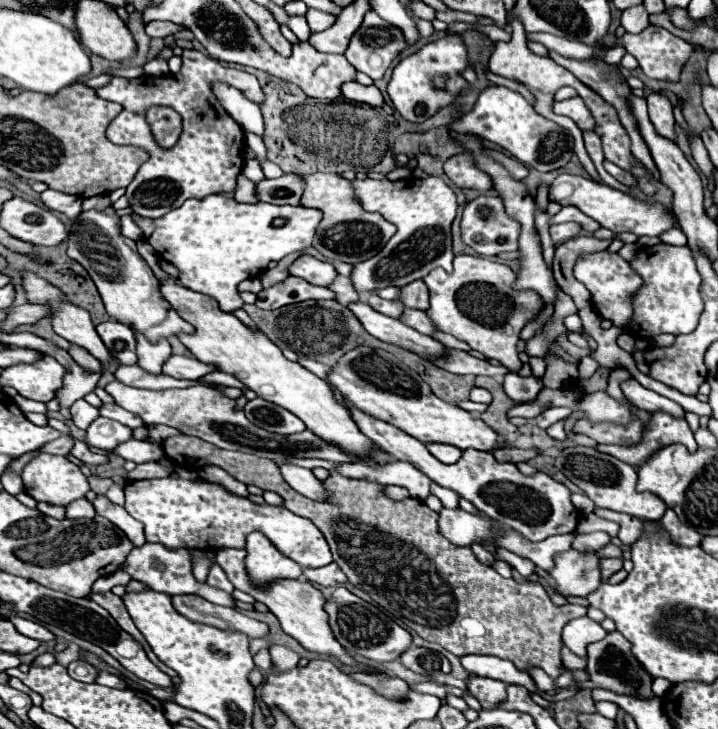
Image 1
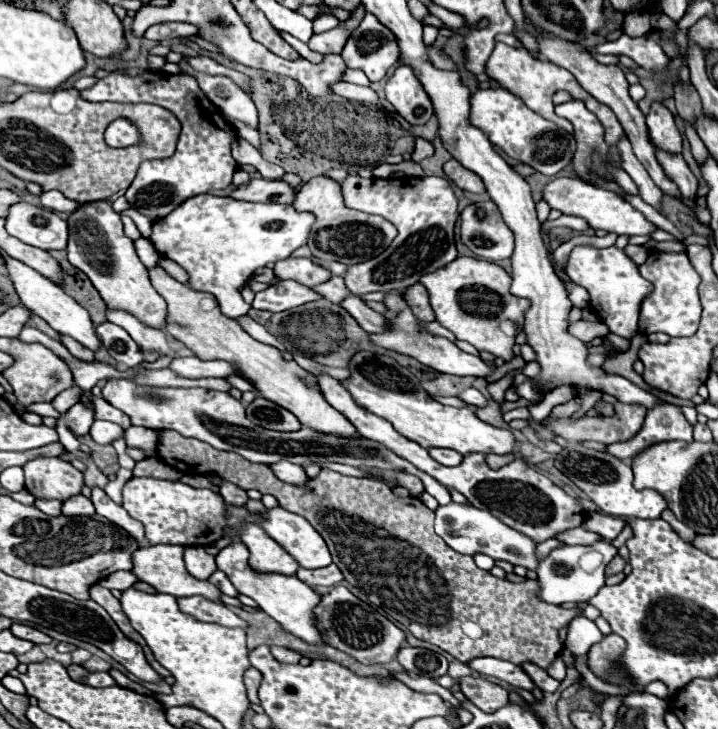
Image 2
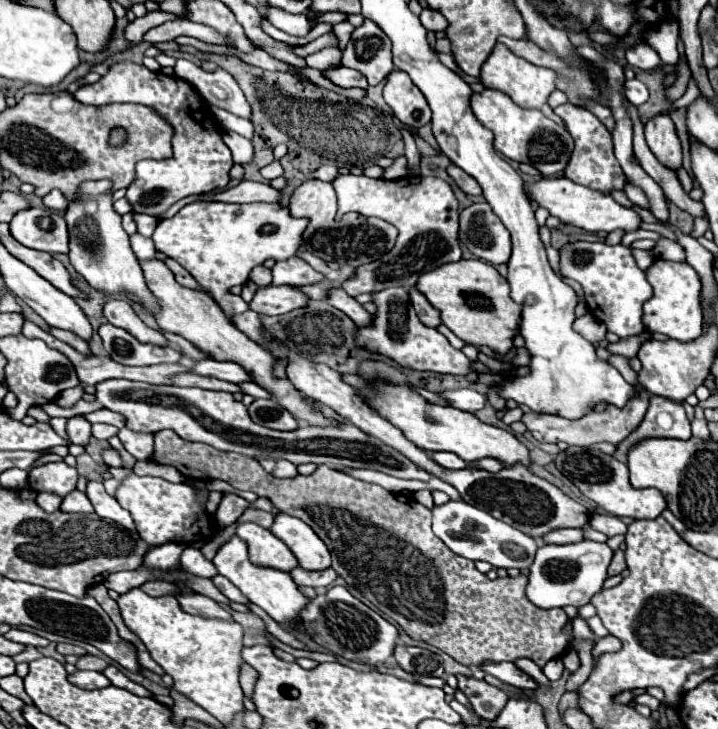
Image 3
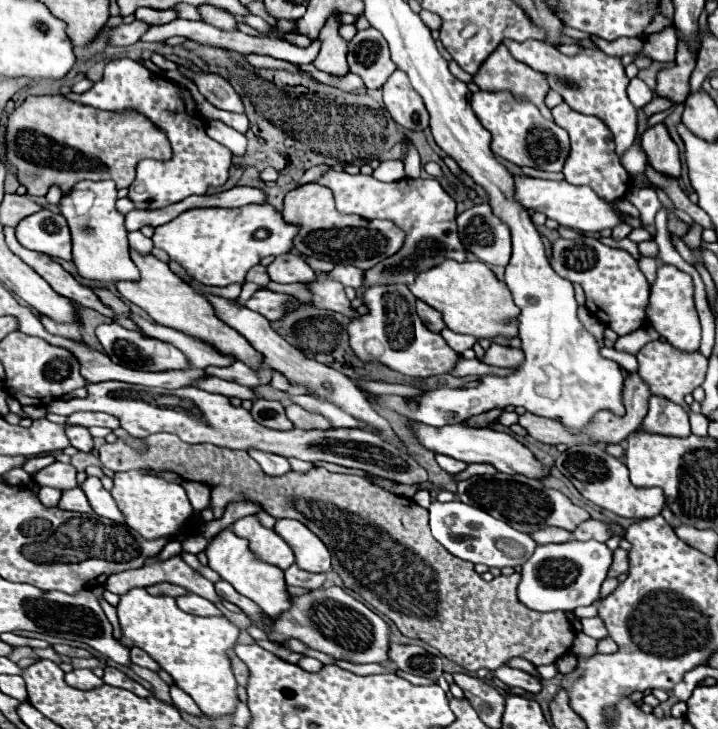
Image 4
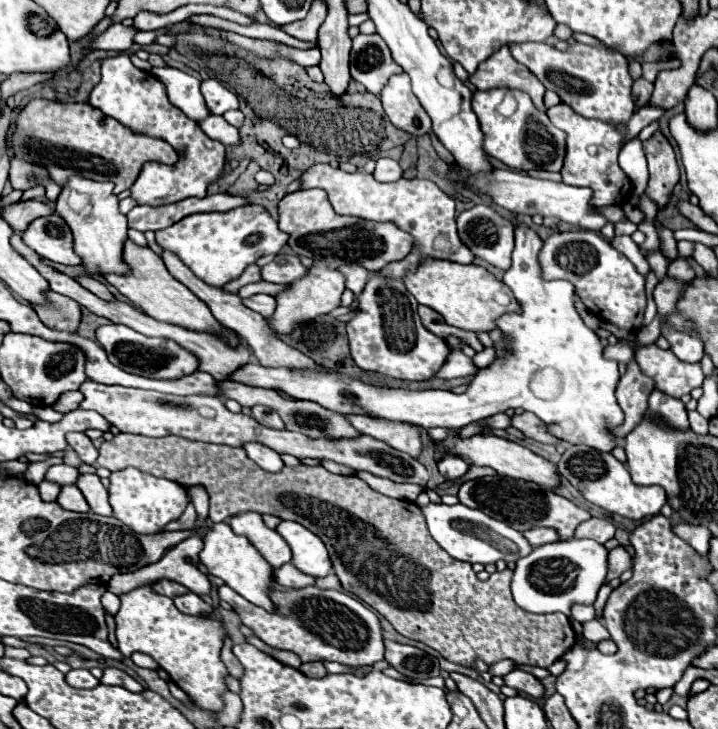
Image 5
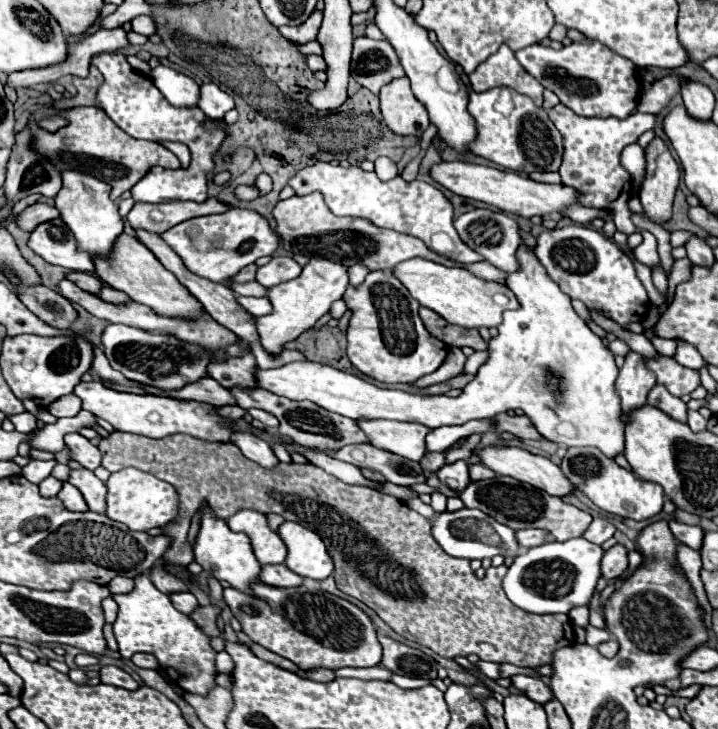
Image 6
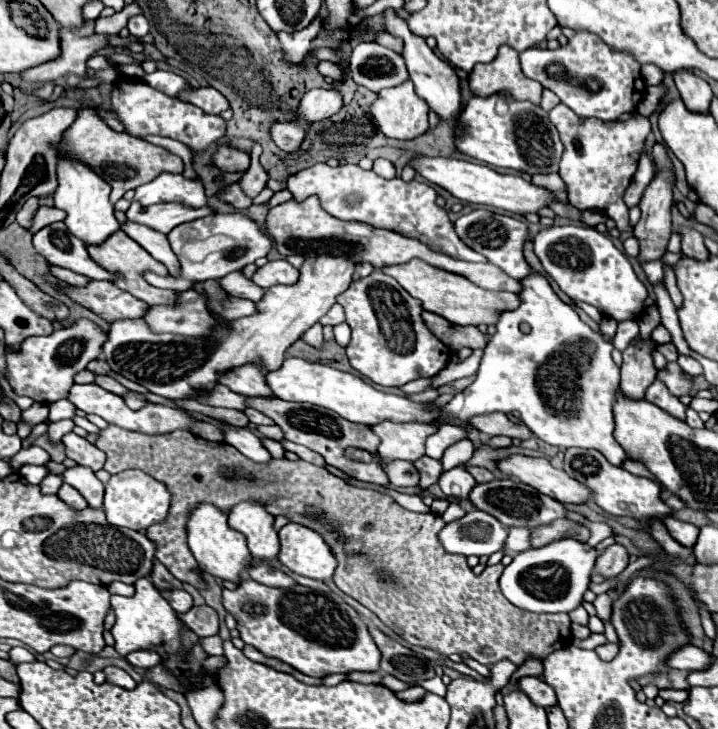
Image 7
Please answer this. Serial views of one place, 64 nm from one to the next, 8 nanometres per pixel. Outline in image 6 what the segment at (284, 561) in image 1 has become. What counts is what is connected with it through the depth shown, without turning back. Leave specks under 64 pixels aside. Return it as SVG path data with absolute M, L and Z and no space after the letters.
M240 510L230 520L228 526L234 532L244 532L254 548L256 558L262 564L282 564L288 550L282 538L268 528L266 516L254 510Z

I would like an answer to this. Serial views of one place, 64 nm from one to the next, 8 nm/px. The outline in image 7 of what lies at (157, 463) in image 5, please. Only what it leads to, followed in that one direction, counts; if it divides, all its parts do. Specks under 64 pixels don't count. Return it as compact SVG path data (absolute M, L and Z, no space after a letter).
M110 424L106 430L100 432L96 446L106 454L104 470L108 470L110 474L118 474L120 470L128 468L138 468L168 486L168 490L172 492L172 508L168 520L164 520L164 524L154 524L146 532L146 536L150 536L150 540L154 540L154 544L158 546L156 558L178 580L188 582L198 590L204 588L204 582L200 574L194 572L198 564L186 542L186 524L192 508L210 502L218 510L228 514L236 504L252 502L264 506L272 516L282 514L290 522L308 526L314 532L318 532L338 560L334 572L336 586L344 594L352 596L368 610L372 610L388 628L392 628L408 644L436 650L442 656L464 654L488 666L500 660L510 660L512 664L522 666L528 658L544 660L554 650L566 648L572 642L568 614L532 614L516 608L504 598L498 586L498 580L504 572L502 564L486 566L482 576L476 576L468 566L466 556L448 554L438 540L438 532L444 526L444 520L440 516L410 512L402 508L392 496L376 490L350 486L342 478L330 474L326 468L318 468L304 460L272 460L272 464L256 464L240 452L236 452L236 448L232 448L226 442L210 442L200 436L194 436L192 432L182 430L174 430L162 436L146 436Z

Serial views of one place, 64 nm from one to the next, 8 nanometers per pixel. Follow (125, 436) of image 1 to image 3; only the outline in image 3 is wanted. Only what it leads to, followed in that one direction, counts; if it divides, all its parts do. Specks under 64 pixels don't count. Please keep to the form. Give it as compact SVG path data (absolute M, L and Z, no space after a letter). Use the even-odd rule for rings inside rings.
M97 423L92 425L92 436L99 440L108 440L109 438L118 434L118 429L112 425ZM112 430L112 432L108 432Z

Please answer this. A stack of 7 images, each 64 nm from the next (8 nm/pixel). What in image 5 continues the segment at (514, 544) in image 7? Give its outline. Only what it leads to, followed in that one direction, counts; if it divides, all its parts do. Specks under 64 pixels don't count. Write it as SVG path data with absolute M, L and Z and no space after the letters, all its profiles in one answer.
M532 528L532 530L524 532L524 536L528 538L528 542L532 546L542 546L542 544L560 540L560 536L558 536L558 532L554 528Z

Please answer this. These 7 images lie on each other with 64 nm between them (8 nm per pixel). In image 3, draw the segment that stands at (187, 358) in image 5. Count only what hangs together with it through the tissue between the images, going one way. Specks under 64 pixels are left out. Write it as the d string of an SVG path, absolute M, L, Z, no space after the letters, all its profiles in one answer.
M102 324L98 334L104 342L108 356L126 366L148 366L148 364L164 364L164 362L178 362L180 354L170 346L158 348L152 344L142 344L126 330L116 328L112 324Z

